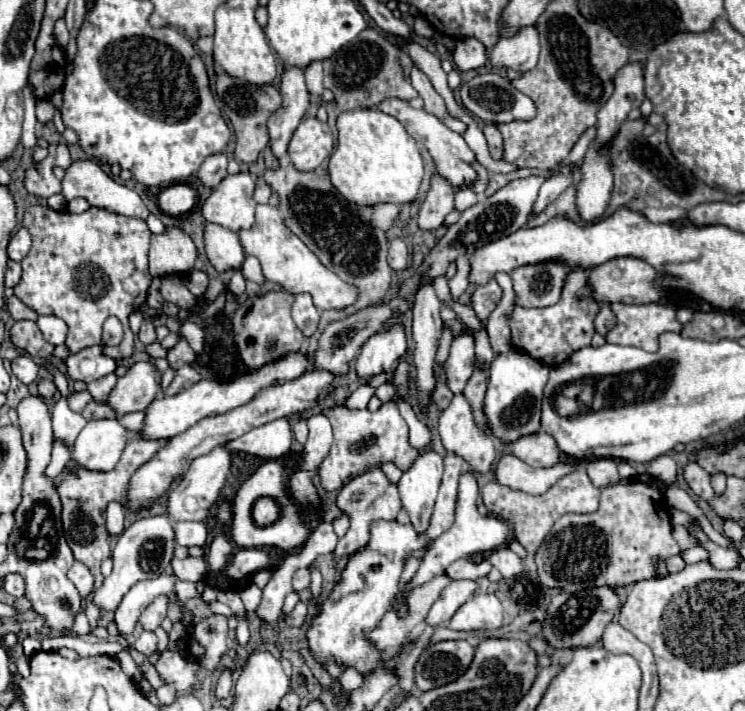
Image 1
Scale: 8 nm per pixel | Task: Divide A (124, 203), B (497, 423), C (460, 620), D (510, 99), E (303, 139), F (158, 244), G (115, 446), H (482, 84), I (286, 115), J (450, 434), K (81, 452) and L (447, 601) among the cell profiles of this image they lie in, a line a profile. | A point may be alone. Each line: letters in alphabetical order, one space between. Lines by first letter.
A
B
C
D H
E
F
G K
I
J
L

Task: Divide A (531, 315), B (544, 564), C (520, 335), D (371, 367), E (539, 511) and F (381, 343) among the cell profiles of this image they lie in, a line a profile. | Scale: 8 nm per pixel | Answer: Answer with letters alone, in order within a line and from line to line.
A C
B
D F
E

